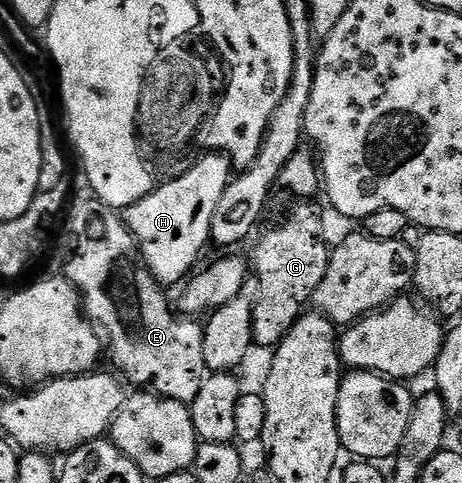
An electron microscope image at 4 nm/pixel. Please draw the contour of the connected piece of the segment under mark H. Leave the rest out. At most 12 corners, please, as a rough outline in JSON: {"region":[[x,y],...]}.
{"region":[[228,156],[124,209],[140,259],[161,285],[198,267]]}

